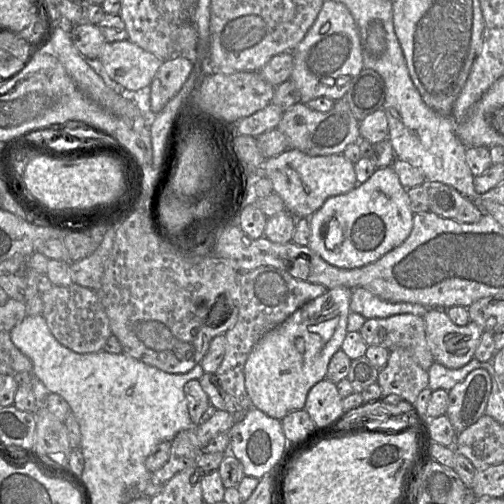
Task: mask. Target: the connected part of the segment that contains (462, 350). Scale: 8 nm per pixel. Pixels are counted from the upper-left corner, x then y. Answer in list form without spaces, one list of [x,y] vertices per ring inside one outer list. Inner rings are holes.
[[[431,308],[423,317],[428,346],[437,362],[450,369],[466,365],[475,354],[483,334],[473,321],[458,326],[448,316],[446,309]]]

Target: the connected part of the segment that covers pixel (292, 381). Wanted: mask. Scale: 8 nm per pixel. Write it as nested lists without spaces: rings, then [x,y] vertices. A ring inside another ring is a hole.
[[[347,287],[328,289],[261,337],[244,367],[245,388],[253,407],[278,420],[304,408],[309,390],[326,378],[329,362],[348,333],[351,295]]]

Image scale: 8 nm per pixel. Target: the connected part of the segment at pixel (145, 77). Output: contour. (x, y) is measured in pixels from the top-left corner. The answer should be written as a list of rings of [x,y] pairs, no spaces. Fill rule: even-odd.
[[[129,39],[106,42],[99,58],[104,70],[126,93],[143,93],[166,60]]]

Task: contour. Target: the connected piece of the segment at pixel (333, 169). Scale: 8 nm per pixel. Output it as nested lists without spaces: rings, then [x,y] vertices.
[[[289,148],[267,158],[263,169],[273,184],[274,192],[284,201],[286,210],[296,218],[311,217],[329,197],[345,194],[358,185],[355,165],[343,154],[310,156],[296,148]]]

